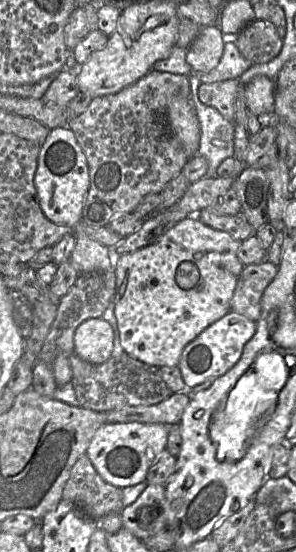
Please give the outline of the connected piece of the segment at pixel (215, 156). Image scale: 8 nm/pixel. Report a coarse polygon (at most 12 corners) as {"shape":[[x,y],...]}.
{"shape":[[187,77],[201,132],[198,154],[217,177],[234,156],[234,123],[198,97],[200,82]]}

